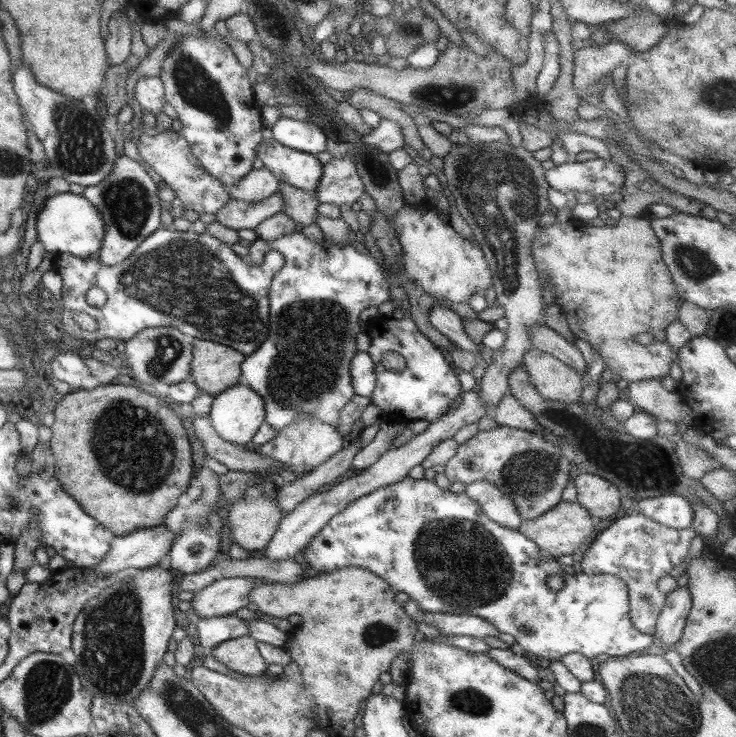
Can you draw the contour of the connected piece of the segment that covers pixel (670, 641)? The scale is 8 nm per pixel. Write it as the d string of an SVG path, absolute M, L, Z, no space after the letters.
M679 586L670 593L666 592L665 595L665 608L658 617L655 634L660 638L663 649L672 649L682 638L688 613L692 608L692 597L686 587Z

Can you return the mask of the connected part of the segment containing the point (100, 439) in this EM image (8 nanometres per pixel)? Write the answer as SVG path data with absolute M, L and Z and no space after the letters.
M108 384L92 390L68 393L57 404L49 446L56 479L63 489L80 503L115 537L124 537L141 529L165 522L165 516L180 502L192 480L192 448L184 424L170 403L133 385Z

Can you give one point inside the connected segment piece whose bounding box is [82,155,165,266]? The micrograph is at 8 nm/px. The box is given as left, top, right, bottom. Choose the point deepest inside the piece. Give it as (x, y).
(127, 200)

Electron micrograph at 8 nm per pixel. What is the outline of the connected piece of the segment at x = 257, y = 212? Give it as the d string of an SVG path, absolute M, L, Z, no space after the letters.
M280 190L272 194L266 200L260 202L238 202L229 201L215 215L216 221L226 228L232 230L242 230L242 228L254 229L267 218L283 212L284 200Z

